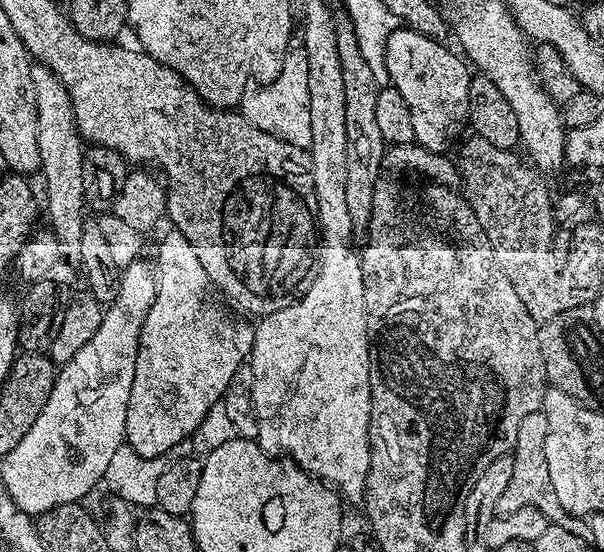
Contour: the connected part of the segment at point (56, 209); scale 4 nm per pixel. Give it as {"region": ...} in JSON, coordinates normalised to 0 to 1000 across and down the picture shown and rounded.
{"region":[[[55,118],[50,147],[56,154],[56,197],[63,226],[63,277],[66,279],[65,315],[73,317],[73,353],[79,359],[79,397],[98,453],[119,480],[131,478],[136,451],[129,437],[142,395],[139,344],[136,342],[136,292],[141,268],[136,264],[132,237],[126,230],[123,197],[109,154],[89,139],[81,121]]]}

